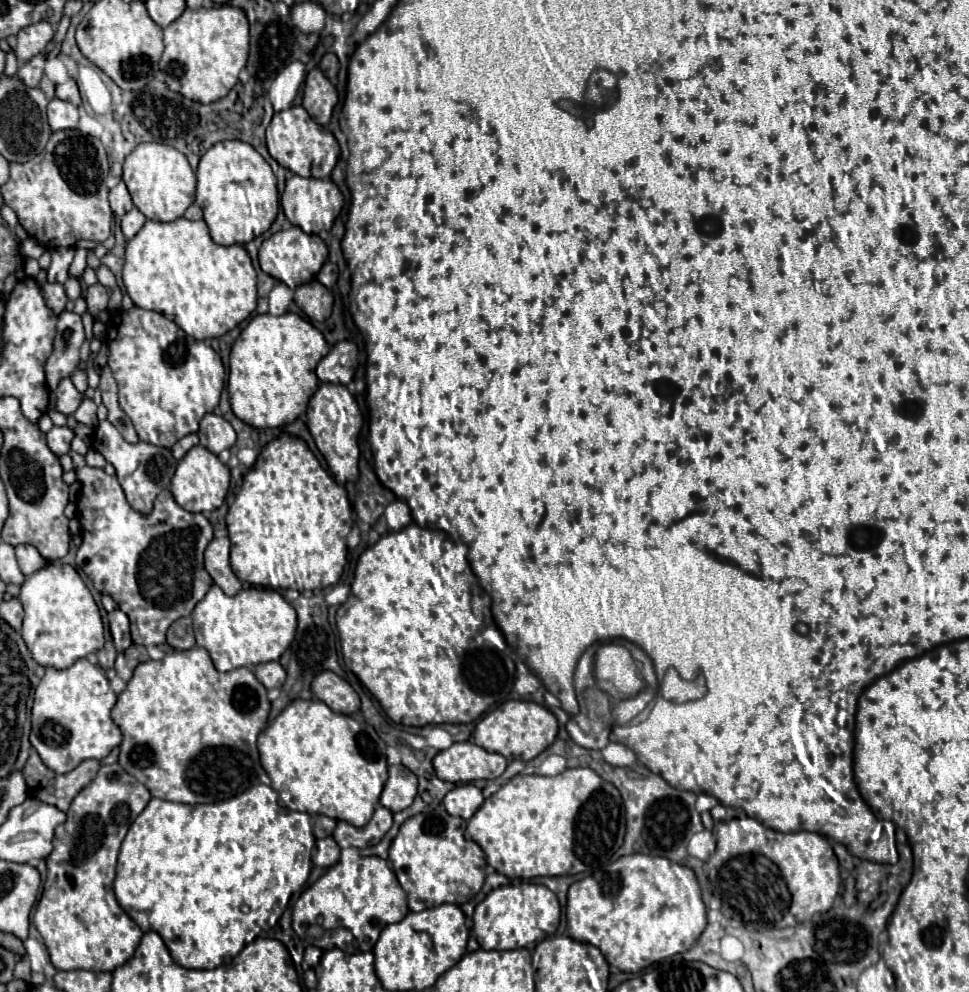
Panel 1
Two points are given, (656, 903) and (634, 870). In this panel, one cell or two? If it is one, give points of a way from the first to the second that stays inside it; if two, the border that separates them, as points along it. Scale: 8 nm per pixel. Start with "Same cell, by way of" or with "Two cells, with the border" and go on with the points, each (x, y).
Same cell, by way of (645, 887)

